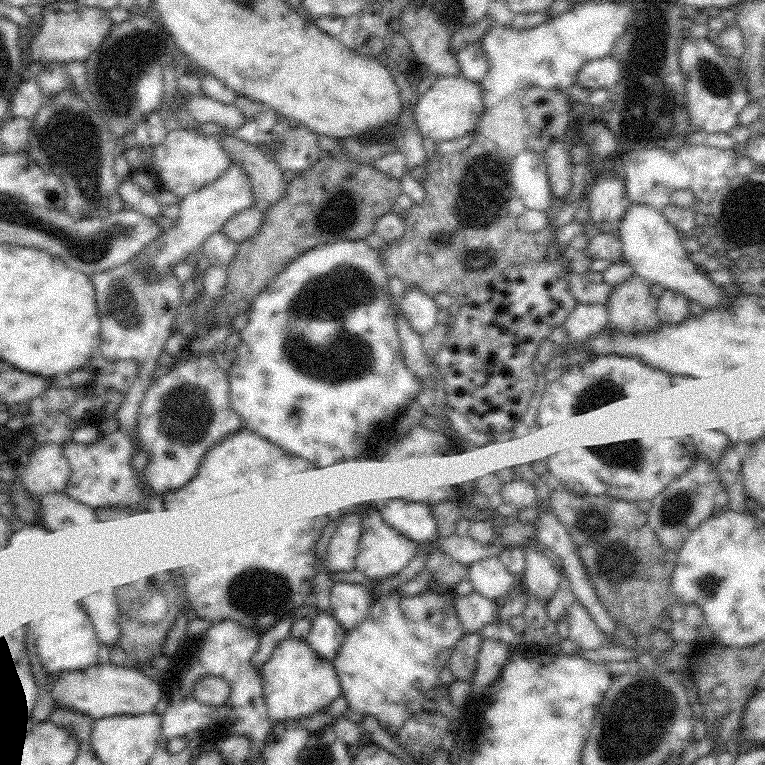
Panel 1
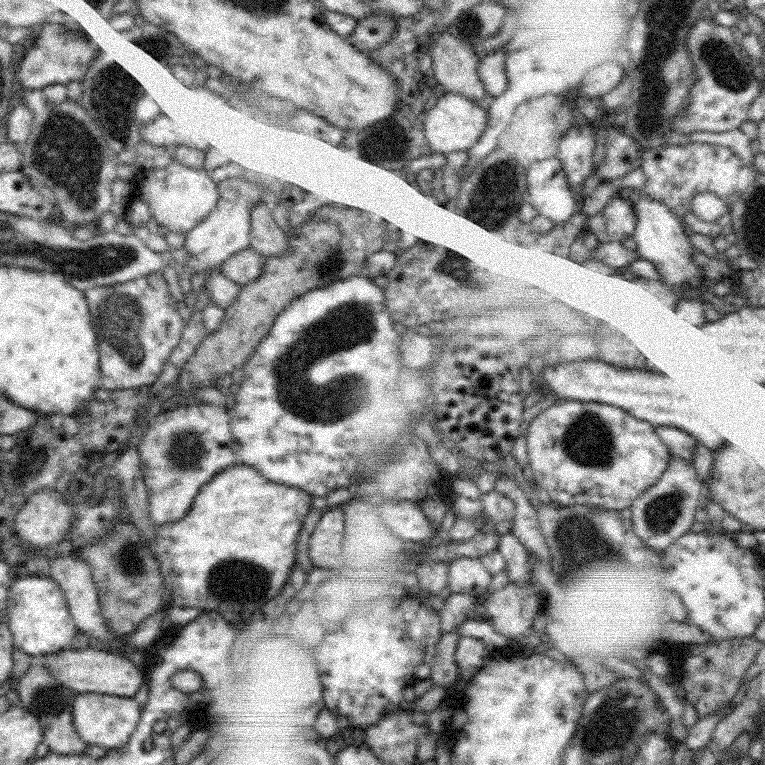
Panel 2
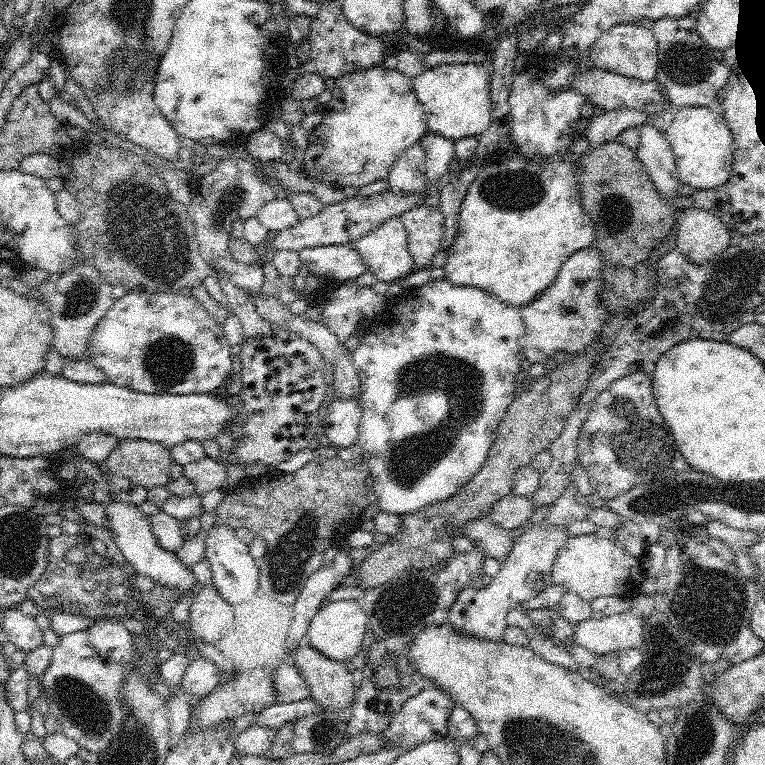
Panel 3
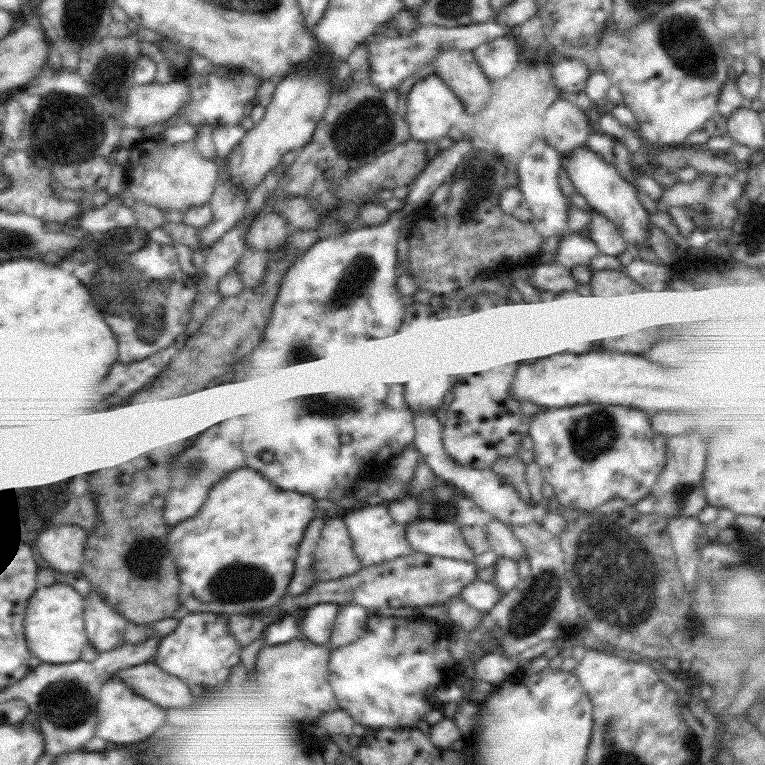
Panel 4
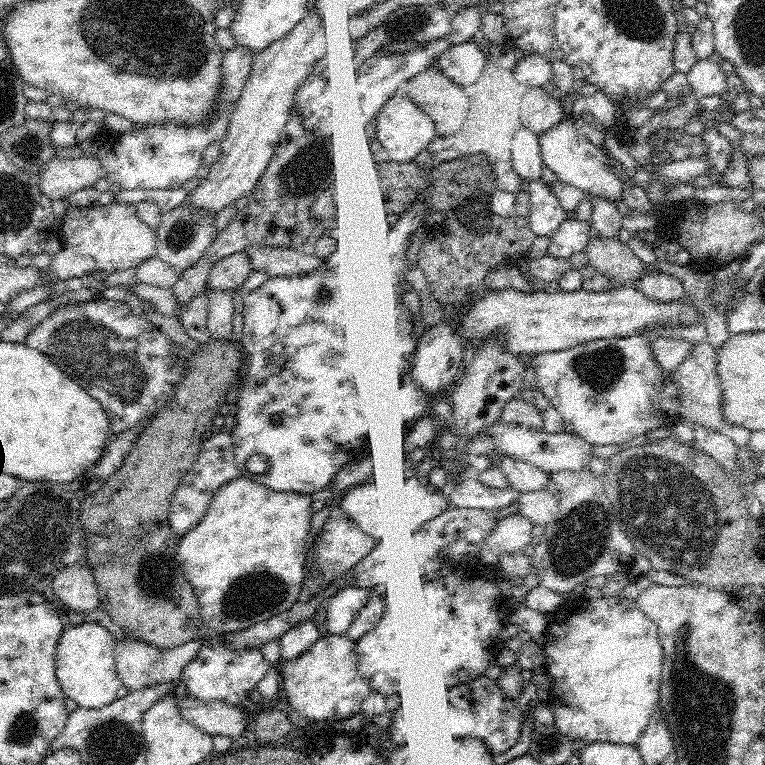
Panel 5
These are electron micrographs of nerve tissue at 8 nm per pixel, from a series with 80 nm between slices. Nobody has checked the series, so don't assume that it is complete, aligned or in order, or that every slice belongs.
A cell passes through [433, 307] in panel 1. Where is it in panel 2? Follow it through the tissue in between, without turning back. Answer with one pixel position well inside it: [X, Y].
[417, 352]

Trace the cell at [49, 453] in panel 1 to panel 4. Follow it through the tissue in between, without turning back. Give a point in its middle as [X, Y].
[62, 547]

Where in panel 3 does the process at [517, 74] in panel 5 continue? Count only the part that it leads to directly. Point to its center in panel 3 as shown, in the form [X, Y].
[202, 676]

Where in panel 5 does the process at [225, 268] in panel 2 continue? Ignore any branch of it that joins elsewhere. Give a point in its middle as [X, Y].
[233, 272]

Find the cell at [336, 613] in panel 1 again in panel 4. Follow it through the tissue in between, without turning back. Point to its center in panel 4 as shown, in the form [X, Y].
[353, 619]

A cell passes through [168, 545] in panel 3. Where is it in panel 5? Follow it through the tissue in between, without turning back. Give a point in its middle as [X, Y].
[607, 220]

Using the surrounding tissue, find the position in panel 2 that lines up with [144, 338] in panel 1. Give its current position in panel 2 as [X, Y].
[141, 370]

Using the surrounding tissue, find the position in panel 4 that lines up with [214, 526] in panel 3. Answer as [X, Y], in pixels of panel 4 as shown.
[554, 225]

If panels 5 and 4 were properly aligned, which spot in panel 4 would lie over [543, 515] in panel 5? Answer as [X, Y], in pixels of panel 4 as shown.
[507, 580]

